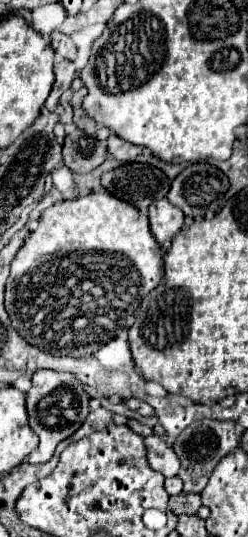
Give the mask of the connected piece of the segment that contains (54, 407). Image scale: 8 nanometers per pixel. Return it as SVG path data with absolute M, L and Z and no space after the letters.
M36 370L32 376L32 388L26 394L26 408L30 416L30 426L38 434L40 444L30 454L32 464L48 462L54 454L54 448L70 438L86 420L90 414L90 398L84 390L84 384L68 372L56 372L56 370Z

